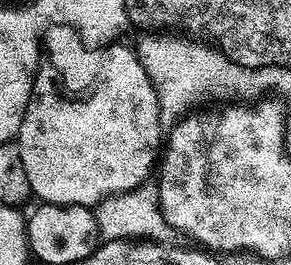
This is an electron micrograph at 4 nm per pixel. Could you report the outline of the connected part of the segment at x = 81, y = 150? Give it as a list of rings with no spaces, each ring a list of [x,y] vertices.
[[[70,25],[49,27],[46,31],[43,32],[43,37],[41,40],[41,62],[39,64],[38,71],[36,71],[35,73],[35,84],[33,85],[33,89],[31,90],[31,100],[27,102],[27,108],[25,109],[25,117],[21,121],[21,129],[19,130],[19,134],[17,136],[17,142],[19,144],[19,148],[21,149],[21,161],[24,162],[25,173],[28,174],[32,194],[40,202],[51,204],[81,204],[83,206],[93,207],[96,206],[99,202],[102,202],[103,199],[107,198],[107,196],[110,194],[119,194],[122,191],[132,191],[135,190],[136,187],[142,186],[148,180],[146,179],[147,175],[150,173],[150,171],[152,174],[152,171],[154,170],[161,144],[164,142],[165,139],[165,123],[159,113],[159,102],[157,101],[157,93],[153,89],[153,85],[151,84],[151,82],[149,81],[149,77],[145,73],[142,58],[140,58],[140,56],[136,54],[134,50],[132,50],[133,52],[131,52],[129,48],[122,47],[122,45],[119,44],[119,41],[115,41],[112,43],[115,43],[112,45],[112,47],[95,47],[99,45],[88,45],[81,38],[79,32],[76,31],[75,28]]]

